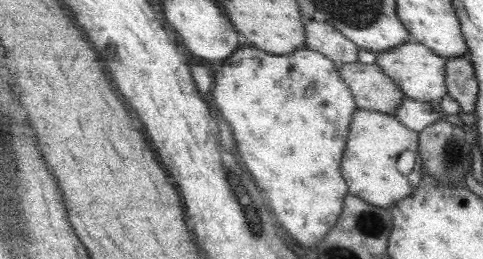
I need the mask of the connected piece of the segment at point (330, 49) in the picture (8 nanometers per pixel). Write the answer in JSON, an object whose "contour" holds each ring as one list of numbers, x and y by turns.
{"contour":[[318,17,306,22,306,44,313,51,323,52,340,65,357,62,360,47,347,36]]}

